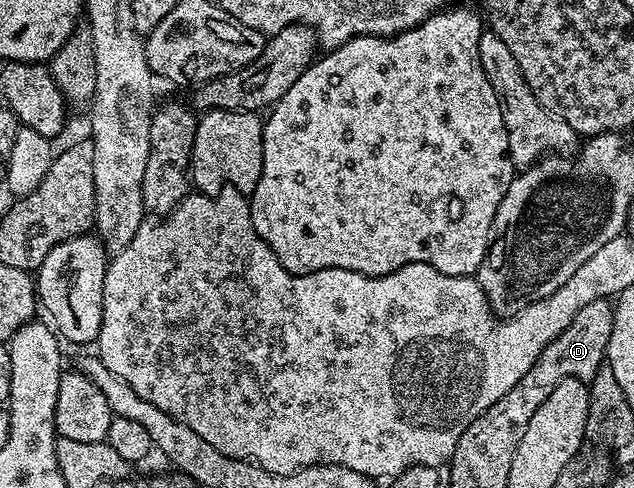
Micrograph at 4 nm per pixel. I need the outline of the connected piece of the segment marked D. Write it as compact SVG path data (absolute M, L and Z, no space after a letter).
M611 299L586 302L586 306L582 306L582 310L574 314L570 326L566 326L566 330L562 330L558 338L551 340L534 362L530 381L532 380L532 392L536 398L550 395L554 386L558 386L558 382L566 378L592 382L599 374L600 367L605 367L615 321L616 313Z

